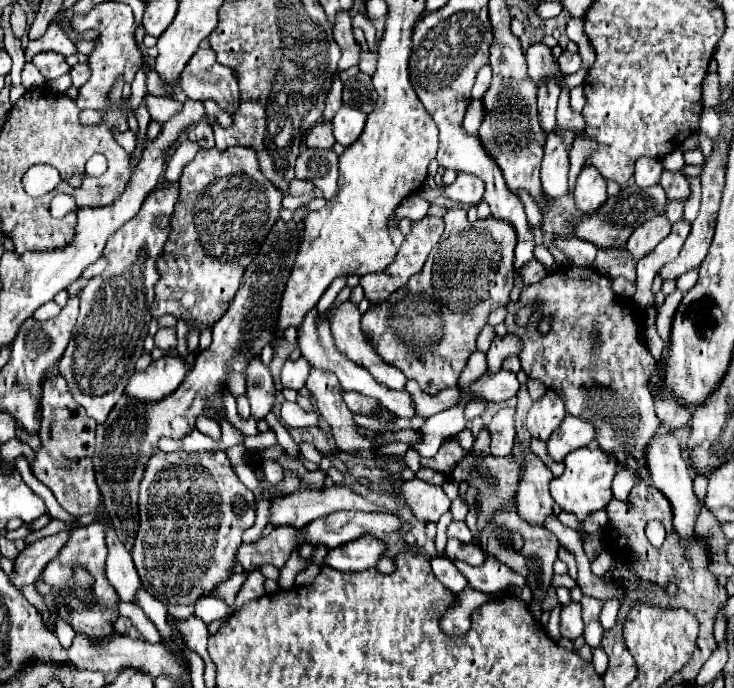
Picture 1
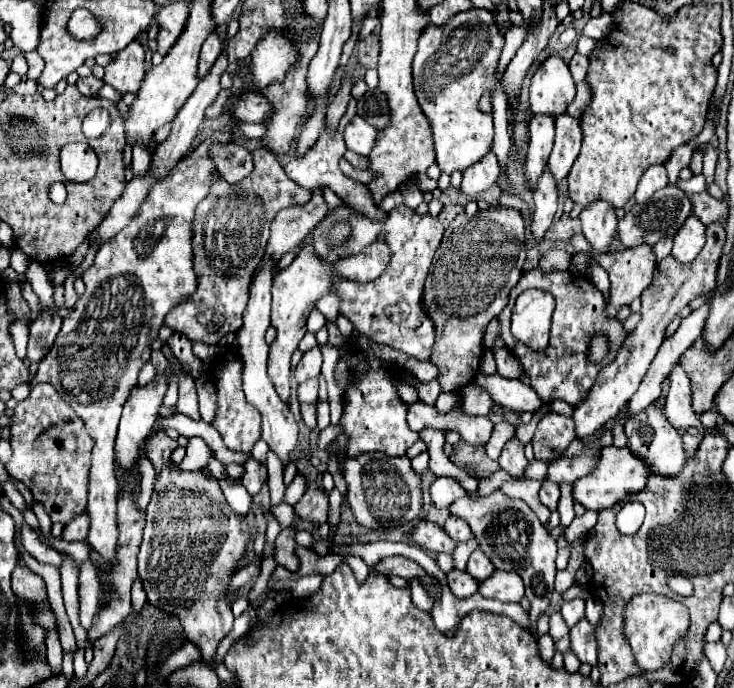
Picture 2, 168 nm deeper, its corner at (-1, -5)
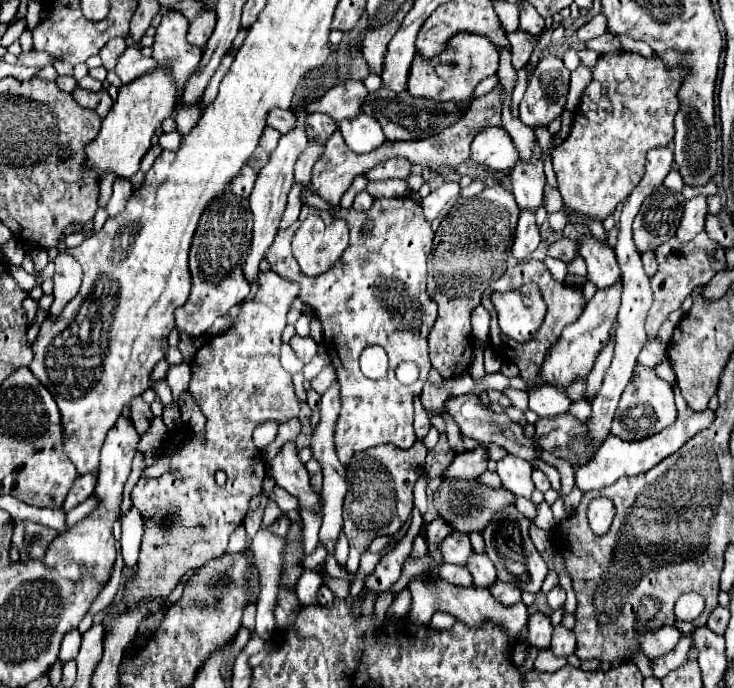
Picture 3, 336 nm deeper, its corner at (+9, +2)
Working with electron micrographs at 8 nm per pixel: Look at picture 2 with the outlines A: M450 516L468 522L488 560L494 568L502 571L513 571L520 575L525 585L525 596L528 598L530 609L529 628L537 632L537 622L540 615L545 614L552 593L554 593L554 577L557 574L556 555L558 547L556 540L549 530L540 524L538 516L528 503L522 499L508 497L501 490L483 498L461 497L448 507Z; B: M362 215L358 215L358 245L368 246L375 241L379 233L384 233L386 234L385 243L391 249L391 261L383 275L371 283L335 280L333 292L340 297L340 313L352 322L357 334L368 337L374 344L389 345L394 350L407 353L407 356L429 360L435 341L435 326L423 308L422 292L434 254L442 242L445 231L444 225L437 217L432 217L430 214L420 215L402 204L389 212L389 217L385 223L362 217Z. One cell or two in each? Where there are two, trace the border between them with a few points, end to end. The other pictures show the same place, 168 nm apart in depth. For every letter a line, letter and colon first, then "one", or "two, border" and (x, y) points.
A: one
B: one

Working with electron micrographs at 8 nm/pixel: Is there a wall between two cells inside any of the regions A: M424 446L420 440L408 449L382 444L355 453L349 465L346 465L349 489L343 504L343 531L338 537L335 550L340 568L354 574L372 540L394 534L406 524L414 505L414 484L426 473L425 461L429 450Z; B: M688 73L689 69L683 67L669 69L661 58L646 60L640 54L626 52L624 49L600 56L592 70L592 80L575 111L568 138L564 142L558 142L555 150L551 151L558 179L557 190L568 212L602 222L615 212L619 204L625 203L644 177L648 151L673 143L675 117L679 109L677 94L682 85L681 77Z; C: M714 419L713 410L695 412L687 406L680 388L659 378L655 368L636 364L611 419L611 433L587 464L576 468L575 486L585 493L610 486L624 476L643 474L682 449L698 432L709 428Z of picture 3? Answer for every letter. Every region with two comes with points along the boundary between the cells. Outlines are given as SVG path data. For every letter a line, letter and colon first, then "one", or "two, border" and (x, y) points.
A: two, border (343, 530), (348, 545), (347, 569)
B: one
C: two, border (673, 385), (676, 416), (671, 424), (658, 433), (641, 439), (625, 440), (610, 433)

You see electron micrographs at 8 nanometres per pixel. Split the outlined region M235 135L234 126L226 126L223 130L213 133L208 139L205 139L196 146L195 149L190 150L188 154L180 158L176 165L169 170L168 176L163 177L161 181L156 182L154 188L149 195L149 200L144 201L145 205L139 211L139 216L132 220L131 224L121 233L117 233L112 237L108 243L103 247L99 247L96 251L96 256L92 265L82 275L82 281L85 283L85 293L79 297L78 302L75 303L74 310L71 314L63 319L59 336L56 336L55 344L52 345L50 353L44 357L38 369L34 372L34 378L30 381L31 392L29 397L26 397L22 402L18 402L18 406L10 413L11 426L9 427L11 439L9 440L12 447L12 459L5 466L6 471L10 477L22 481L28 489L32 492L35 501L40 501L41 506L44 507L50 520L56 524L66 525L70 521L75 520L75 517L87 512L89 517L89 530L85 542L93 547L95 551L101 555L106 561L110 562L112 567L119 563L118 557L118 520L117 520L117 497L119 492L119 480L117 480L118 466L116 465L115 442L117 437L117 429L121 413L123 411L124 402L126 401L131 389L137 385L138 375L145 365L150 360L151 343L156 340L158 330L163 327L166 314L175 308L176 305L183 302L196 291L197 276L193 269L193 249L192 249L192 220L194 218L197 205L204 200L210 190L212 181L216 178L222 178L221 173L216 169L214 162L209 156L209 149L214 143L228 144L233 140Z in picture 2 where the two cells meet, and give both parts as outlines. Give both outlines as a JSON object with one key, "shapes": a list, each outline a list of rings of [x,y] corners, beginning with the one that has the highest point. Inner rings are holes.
{"shapes":[[[[226,126],[223,130],[213,133],[180,158],[176,165],[169,170],[168,176],[156,182],[149,195],[149,200],[139,211],[139,216],[121,233],[117,233],[103,247],[99,247],[92,265],[82,275],[85,283],[85,293],[75,303],[71,314],[63,319],[59,336],[50,353],[44,357],[30,386],[47,383],[60,393],[76,414],[82,418],[86,431],[95,440],[91,453],[91,466],[89,475],[89,495],[87,513],[89,517],[89,530],[85,542],[93,547],[112,567],[119,563],[118,557],[118,520],[117,497],[119,480],[117,480],[118,466],[116,465],[115,442],[117,429],[124,402],[131,389],[137,385],[138,375],[150,360],[151,343],[156,340],[158,330],[163,327],[166,314],[183,302],[196,291],[197,276],[193,269],[192,249],[192,220],[197,205],[204,200],[210,190],[212,181],[222,178],[209,156],[209,149],[214,143],[228,144],[235,135],[234,126]]],[[[39,383],[31,388],[29,397],[10,413],[11,426],[9,427],[12,447],[12,459],[5,466],[10,477],[22,481],[32,492],[35,501],[40,501],[50,520],[56,524],[66,525],[75,517],[87,512],[89,495],[89,475],[91,466],[91,453],[95,440],[86,431],[84,421],[72,406],[64,401],[60,393],[47,383]]]]}

